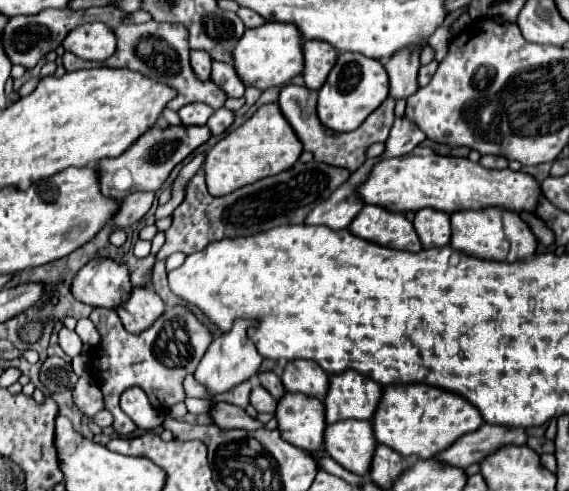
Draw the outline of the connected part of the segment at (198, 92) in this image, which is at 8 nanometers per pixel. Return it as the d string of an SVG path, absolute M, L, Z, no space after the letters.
M146 22L146 24L120 24L116 30L116 52L104 60L104 62L88 62L82 60L78 56L74 56L72 52L64 52L62 56L62 64L66 72L74 72L74 70L84 70L84 68L96 68L96 66L110 66L110 68L128 68L134 72L144 74L146 78L152 78L156 82L164 82L166 86L172 86L176 90L176 98L174 102L168 104L168 108L172 110L180 110L186 104L192 102L204 102L208 106L212 106L214 110L218 110L222 106L222 102L226 100L226 94L212 82L212 80L198 80L190 68L188 62L188 30L184 30L184 26L180 24L168 24L168 22Z

